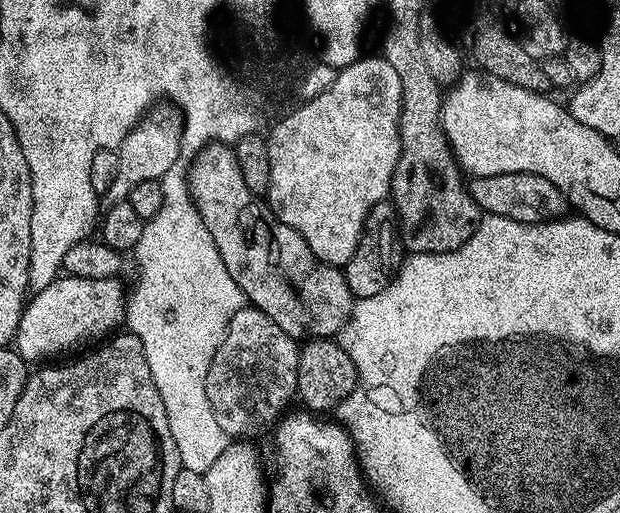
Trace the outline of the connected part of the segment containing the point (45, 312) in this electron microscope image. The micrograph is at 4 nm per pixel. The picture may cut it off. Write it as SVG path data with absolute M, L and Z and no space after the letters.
M69 274L43 283L22 308L16 337L18 355L27 362L42 360L45 356L58 356L69 348L78 348L105 332L113 333L113 328L120 324L118 288L114 283L113 279L81 280Z

